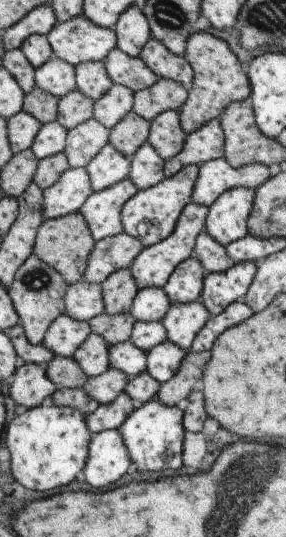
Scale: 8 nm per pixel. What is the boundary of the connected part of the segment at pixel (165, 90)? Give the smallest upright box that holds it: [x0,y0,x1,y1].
[131,78,188,122]

